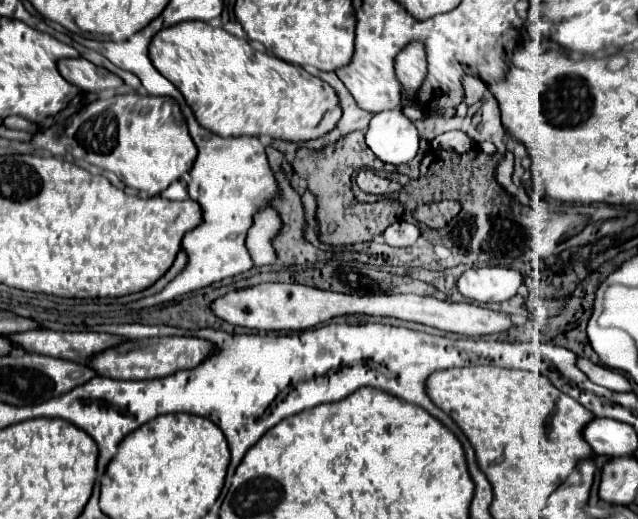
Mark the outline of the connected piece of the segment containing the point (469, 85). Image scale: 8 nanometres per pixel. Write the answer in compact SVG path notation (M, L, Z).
M464 76L462 84L464 84L464 102L468 106L478 102L482 98L482 94L486 92L486 84L482 84L482 80L478 80L474 76Z

